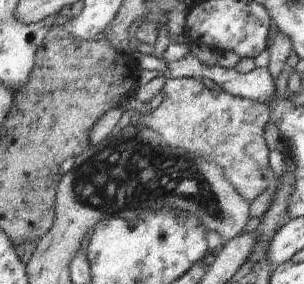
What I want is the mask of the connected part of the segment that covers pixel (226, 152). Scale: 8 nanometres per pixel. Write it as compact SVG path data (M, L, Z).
M171 78L162 87L163 101L151 114L142 117L141 124L154 129L168 146L195 152L205 161L218 165L229 183L250 204L259 197L276 175L269 164L269 150L263 138L265 123L270 119L270 103L267 100L248 100L230 93L208 89L198 78Z

